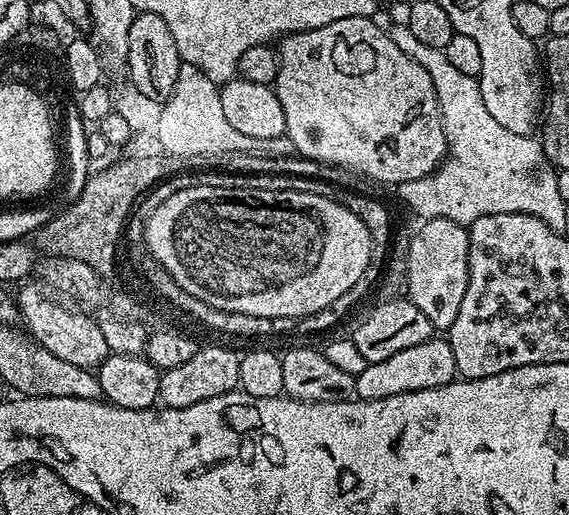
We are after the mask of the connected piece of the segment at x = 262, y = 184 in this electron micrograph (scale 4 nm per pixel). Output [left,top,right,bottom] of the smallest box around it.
[237,174,391,332]

